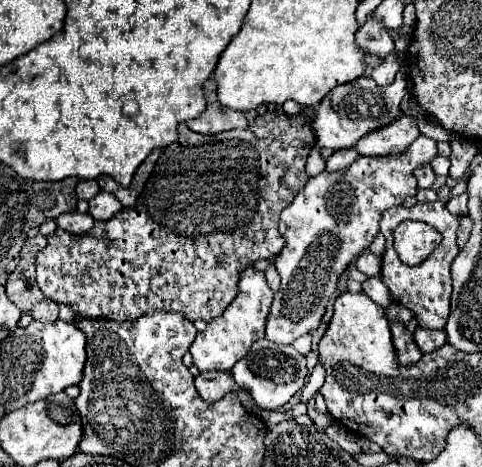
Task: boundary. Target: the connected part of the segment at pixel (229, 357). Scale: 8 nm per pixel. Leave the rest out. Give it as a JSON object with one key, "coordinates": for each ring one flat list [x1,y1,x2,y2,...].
{"coordinates":[[248,267,246,271,242,271,238,289,240,293,234,299,234,303,230,303,230,307,226,307,226,311,218,319,210,321,208,327,202,333,198,333,194,343,190,345,194,365,200,371,230,371,236,365,236,361,240,361,250,351,254,341,264,339,266,311,270,311,270,303,274,295,266,283,264,273]]}

